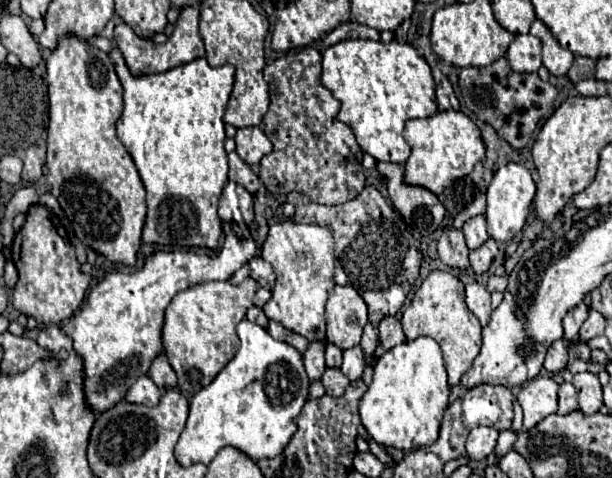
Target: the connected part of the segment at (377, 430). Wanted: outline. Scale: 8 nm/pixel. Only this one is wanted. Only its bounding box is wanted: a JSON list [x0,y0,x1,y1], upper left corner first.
[360,335,450,451]

